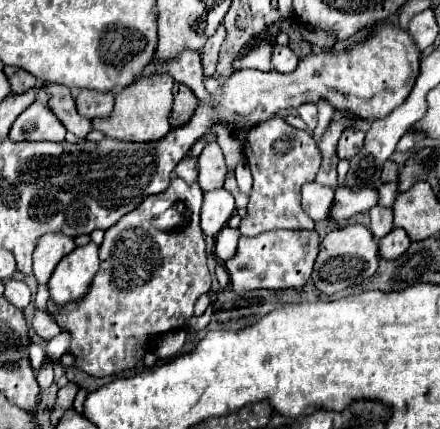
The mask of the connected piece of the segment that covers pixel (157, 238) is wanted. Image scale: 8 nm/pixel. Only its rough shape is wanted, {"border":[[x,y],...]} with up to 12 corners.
{"border":[[203,190],[105,230],[85,298],[57,308],[75,366],[141,366],[211,290]]}

